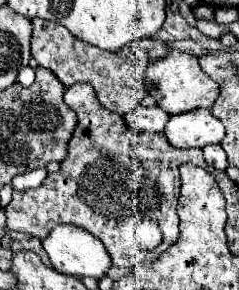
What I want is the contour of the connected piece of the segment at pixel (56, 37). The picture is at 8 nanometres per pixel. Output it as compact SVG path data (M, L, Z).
M34 18L32 24L34 24L32 58L40 66L50 68L64 86L70 86L76 82L92 84L100 104L106 110L116 112L120 116L128 116L140 104L140 100L146 96L146 88L142 88L144 86L144 82L142 82L144 70L150 62L158 60L160 56L166 54L166 44L160 40L154 40L154 38L132 40L130 44L126 44L124 50L108 52L108 50L90 46L90 44L84 44L82 40L76 40L60 24L46 22L40 18Z

